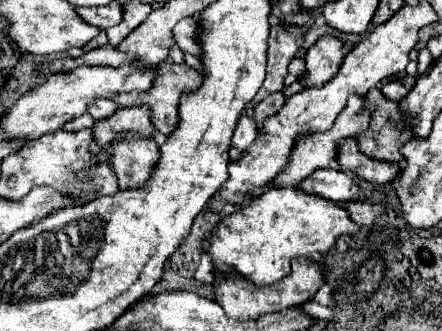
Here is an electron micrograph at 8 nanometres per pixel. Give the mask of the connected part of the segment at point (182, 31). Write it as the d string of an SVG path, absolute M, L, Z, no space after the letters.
M182 18L172 30L172 38L182 52L188 52L192 56L200 56L200 48L196 44L194 36L196 36L196 20L194 18Z

